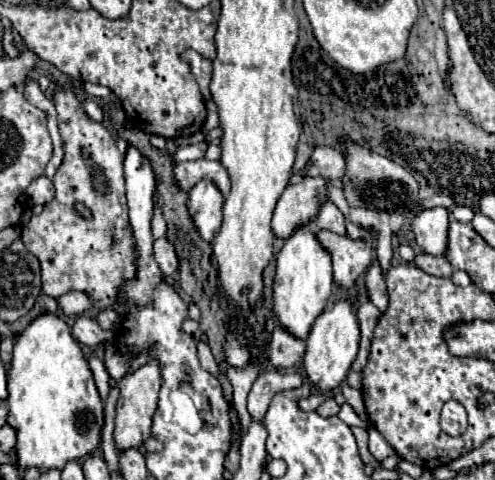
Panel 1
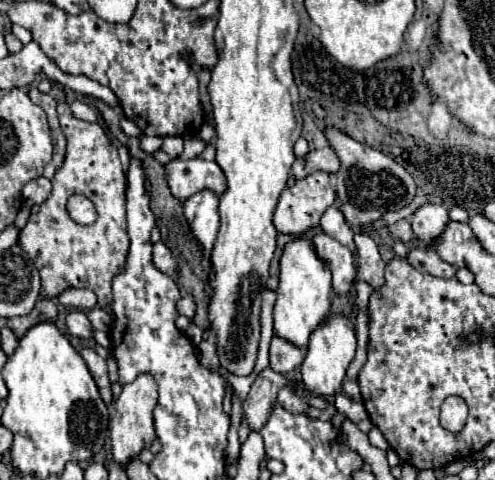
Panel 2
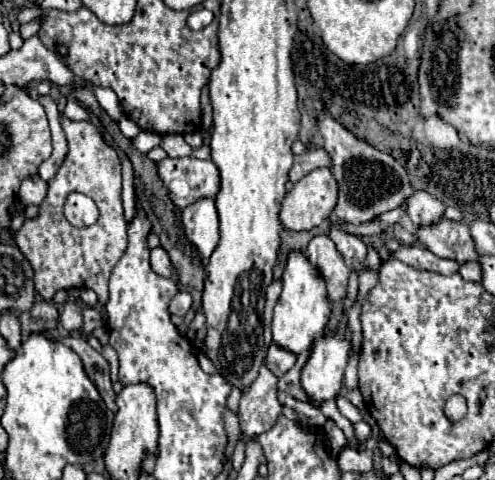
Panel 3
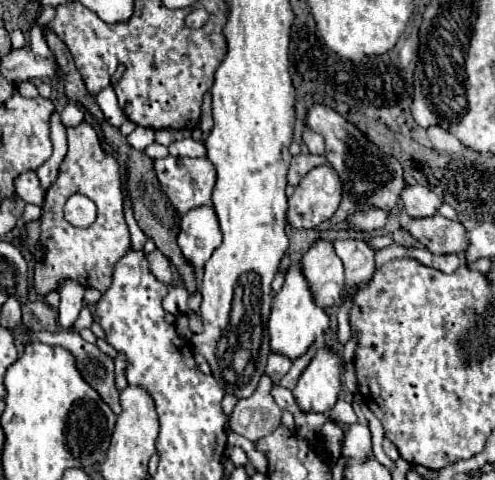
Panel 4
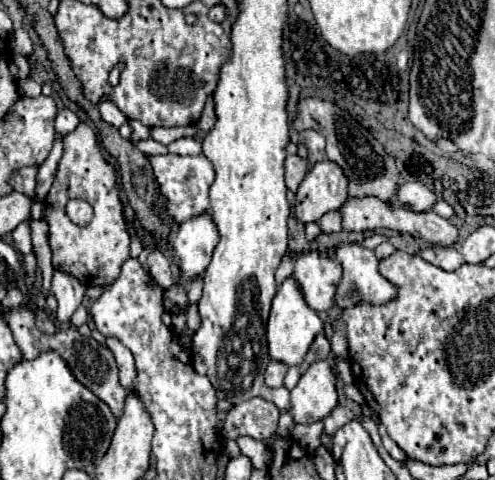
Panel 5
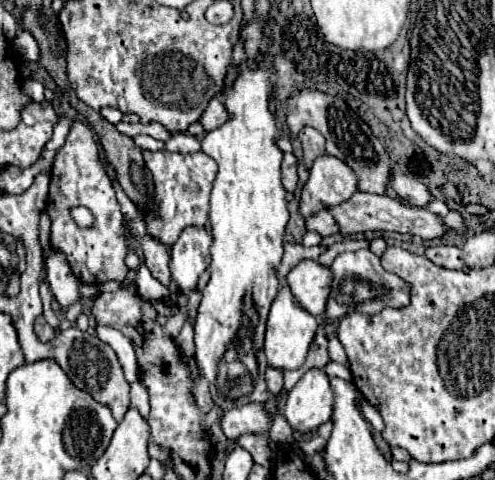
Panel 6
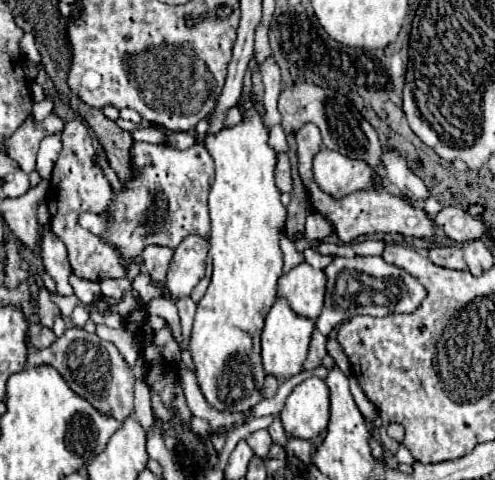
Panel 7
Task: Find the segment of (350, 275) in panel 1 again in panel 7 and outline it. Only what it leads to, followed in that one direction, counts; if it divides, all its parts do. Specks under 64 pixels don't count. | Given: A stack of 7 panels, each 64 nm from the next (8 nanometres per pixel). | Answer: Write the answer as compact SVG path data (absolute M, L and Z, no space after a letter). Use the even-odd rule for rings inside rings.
M308 262L298 264L278 280L278 296L288 298L288 304L296 314L312 320L316 320L322 312L324 294L326 274L324 270L312 268Z

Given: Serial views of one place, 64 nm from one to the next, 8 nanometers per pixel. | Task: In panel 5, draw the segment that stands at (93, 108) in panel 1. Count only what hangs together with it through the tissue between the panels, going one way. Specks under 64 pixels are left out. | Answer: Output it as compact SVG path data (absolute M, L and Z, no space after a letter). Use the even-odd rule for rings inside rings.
M64 108L62 112L58 112L58 116L56 116L56 132L62 134L62 136L68 134L68 132L72 132L78 124L80 124L78 114L72 112L72 110L68 110L68 108Z

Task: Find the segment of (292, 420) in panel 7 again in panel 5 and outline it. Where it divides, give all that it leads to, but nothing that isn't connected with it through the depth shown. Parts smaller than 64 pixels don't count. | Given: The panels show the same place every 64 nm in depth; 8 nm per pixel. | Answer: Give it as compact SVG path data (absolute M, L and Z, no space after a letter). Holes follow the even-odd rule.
M318 360L302 374L296 388L290 392L294 422L314 422L330 414L338 404L336 374L328 360Z

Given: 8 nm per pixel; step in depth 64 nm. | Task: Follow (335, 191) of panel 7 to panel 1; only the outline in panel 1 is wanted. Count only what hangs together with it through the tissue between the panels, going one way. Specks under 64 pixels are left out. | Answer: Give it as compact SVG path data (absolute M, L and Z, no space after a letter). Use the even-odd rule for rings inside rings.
M306 176L300 184L288 184L274 210L274 236L286 240L300 224L310 222L316 216L316 208L320 206L320 200L324 200L324 196L328 196L324 178Z

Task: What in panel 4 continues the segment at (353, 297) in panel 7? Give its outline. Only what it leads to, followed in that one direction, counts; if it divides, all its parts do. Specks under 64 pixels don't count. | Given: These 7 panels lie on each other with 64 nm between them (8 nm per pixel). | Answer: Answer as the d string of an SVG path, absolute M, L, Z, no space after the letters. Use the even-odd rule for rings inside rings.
M334 240L334 250L346 268L346 284L364 288L374 274L374 250L364 240Z

